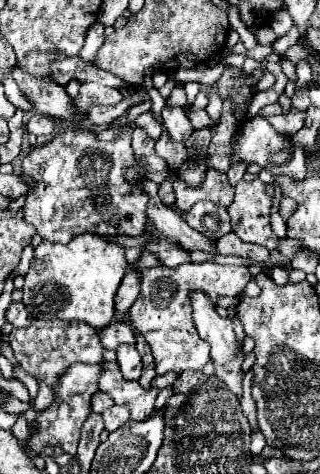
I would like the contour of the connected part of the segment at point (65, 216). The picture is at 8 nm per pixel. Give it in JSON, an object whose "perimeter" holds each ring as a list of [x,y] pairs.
{"perimeter":[[[67,127],[23,159],[23,175],[35,179],[35,187],[25,195],[23,217],[45,241],[57,243],[67,243],[73,235],[85,231],[97,235],[141,235],[147,223],[147,195],[123,179],[123,169],[129,165],[137,165],[145,175],[143,165],[133,159],[131,135],[105,143],[97,141],[87,129]]]}

